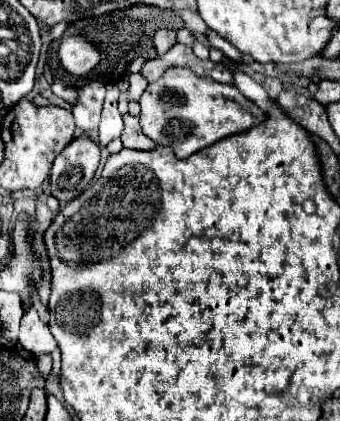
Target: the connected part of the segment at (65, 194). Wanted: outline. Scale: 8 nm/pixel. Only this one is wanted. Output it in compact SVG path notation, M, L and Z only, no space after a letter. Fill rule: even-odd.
M86 135L76 137L56 159L50 173L52 197L60 203L76 199L92 181L100 163L100 147Z

